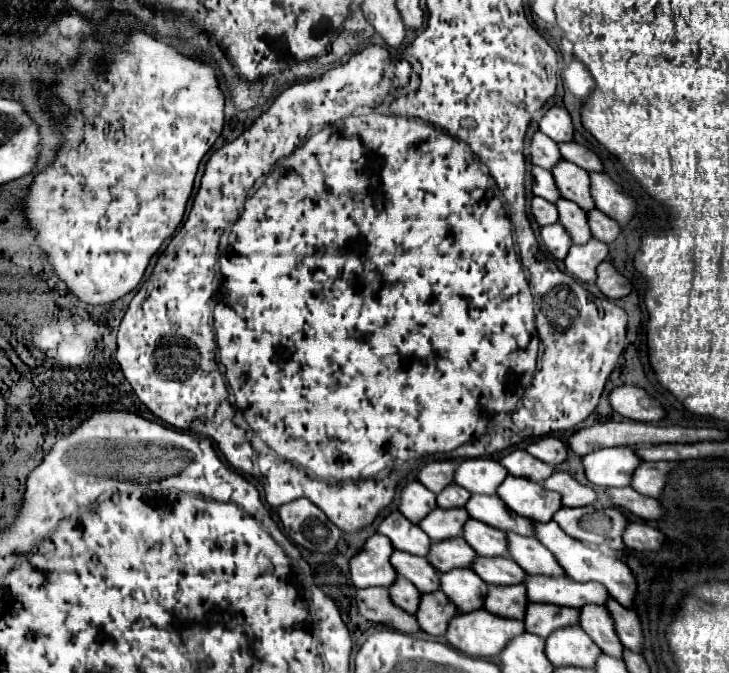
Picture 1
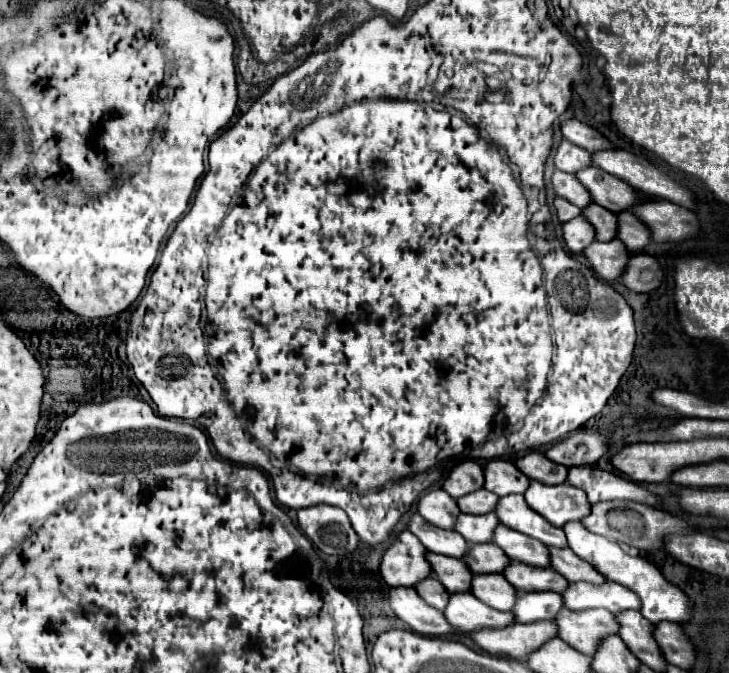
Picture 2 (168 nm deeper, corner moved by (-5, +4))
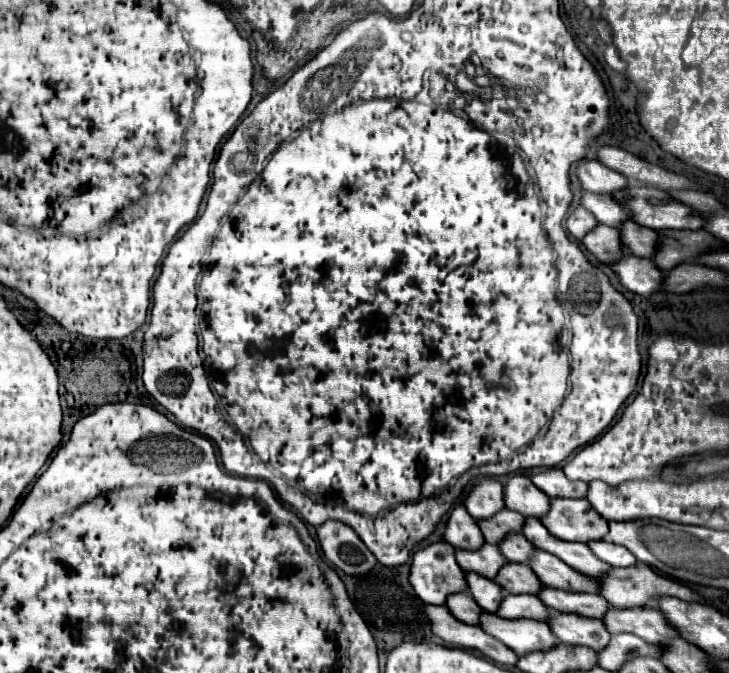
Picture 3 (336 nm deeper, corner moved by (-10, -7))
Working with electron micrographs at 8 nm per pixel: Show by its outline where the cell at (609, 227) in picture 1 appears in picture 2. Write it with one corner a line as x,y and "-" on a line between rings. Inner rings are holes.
631,210
619,212
619,236
617,238
623,240
627,244
627,248
635,254
651,242
651,230

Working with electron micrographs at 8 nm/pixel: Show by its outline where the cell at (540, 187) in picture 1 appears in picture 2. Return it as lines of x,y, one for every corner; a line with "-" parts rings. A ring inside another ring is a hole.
555,170
551,182
553,182
553,190
557,192
557,196
569,200
571,204
575,204
579,208
587,208
589,204
593,204
593,198
591,198
589,190
577,180
575,174

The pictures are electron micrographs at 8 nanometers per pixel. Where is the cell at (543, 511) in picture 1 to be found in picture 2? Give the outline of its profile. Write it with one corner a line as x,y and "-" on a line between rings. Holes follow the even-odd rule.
533,480
529,490
525,492
525,500
535,512
539,512
547,522
551,522
557,528
563,528
571,520
581,520
589,516
591,510
585,492
573,488
567,482
547,486

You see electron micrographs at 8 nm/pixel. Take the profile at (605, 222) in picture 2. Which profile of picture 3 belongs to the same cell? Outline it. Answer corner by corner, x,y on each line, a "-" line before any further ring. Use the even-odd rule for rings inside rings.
626,221
622,223
622,227
618,227
620,231
620,239
622,245
636,257
652,257
654,249
656,249
656,241
658,241
658,233
654,229
636,225
634,221

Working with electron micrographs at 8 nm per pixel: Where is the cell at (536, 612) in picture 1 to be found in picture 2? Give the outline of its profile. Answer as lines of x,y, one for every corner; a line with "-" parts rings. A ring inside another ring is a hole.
565,610
561,616
557,616
557,626
559,638
587,656
593,656
597,652
597,644
601,644
605,636
619,632
619,622
611,612
605,610

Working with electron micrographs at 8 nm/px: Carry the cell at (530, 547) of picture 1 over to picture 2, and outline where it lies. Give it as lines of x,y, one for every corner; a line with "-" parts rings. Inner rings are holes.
549,548
551,552
551,568
561,572
569,582
591,582
591,584
605,584
607,578
597,572
589,562
581,560
569,548

